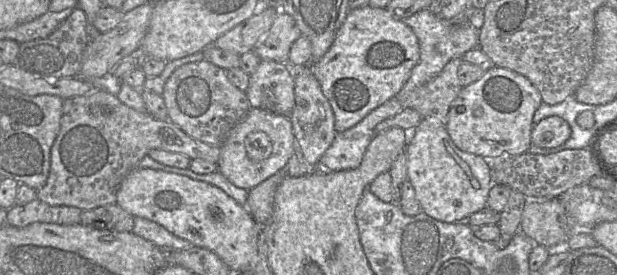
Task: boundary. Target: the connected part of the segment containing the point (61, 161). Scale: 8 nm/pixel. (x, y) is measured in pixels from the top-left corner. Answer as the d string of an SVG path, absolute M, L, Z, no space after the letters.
M106 90L64 99L60 130L50 153L50 170L46 183L37 190L37 198L52 206L72 206L81 210L91 210L108 204L116 204L117 191L125 176L138 167L142 158L151 149L180 153L188 158L203 159L217 164L220 146L210 145L187 135L171 121L160 121L147 112L139 112Z

